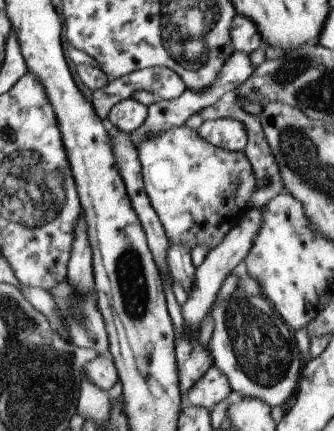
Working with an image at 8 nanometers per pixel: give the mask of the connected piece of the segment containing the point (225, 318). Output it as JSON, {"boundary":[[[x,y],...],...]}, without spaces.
{"boundary":[[[236,288],[230,297],[224,298],[224,300],[220,300],[220,302],[216,302],[216,306],[212,308],[212,324],[214,324],[214,332],[212,332],[207,348],[210,350],[210,354],[212,354],[214,365],[226,374],[226,378],[228,378],[228,382],[230,382],[230,388],[232,388],[233,397],[236,398],[239,394],[241,398],[260,398],[260,400],[268,404],[270,408],[273,408],[274,406],[286,408],[291,403],[297,392],[299,376],[306,359],[302,357],[298,345],[296,344],[296,331],[293,331],[284,322],[284,319],[279,315],[269,299],[267,298],[264,300],[262,296],[246,296],[240,288]]]}

